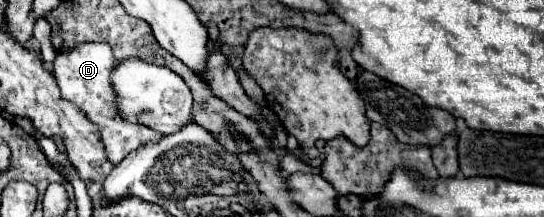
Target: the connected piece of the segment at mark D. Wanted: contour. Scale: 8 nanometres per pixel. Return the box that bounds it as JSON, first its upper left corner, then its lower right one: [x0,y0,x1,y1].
[53,43,163,165]

